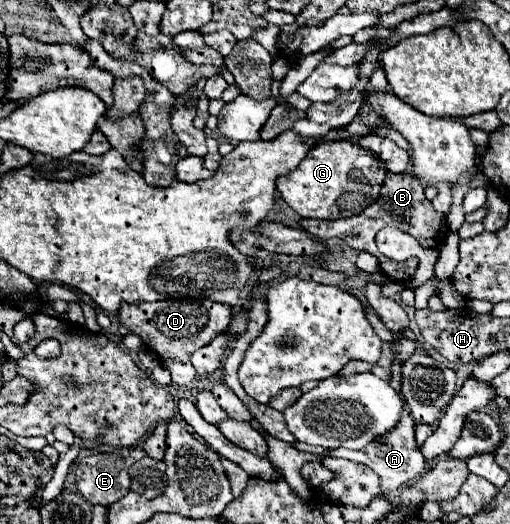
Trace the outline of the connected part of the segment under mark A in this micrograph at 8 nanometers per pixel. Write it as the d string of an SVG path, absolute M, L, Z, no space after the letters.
M404 406L404 416L402 416L400 424L396 426L396 432L388 432L388 436L382 436L380 440L376 440L376 444L368 444L368 448L364 448L364 450L337 448L328 452L328 456L348 458L348 460L362 462L368 468L372 468L380 476L380 488L384 490L384 494L390 494L400 484L404 484L424 472L424 456L414 440L414 420L412 420L412 414L408 412L408 406Z

